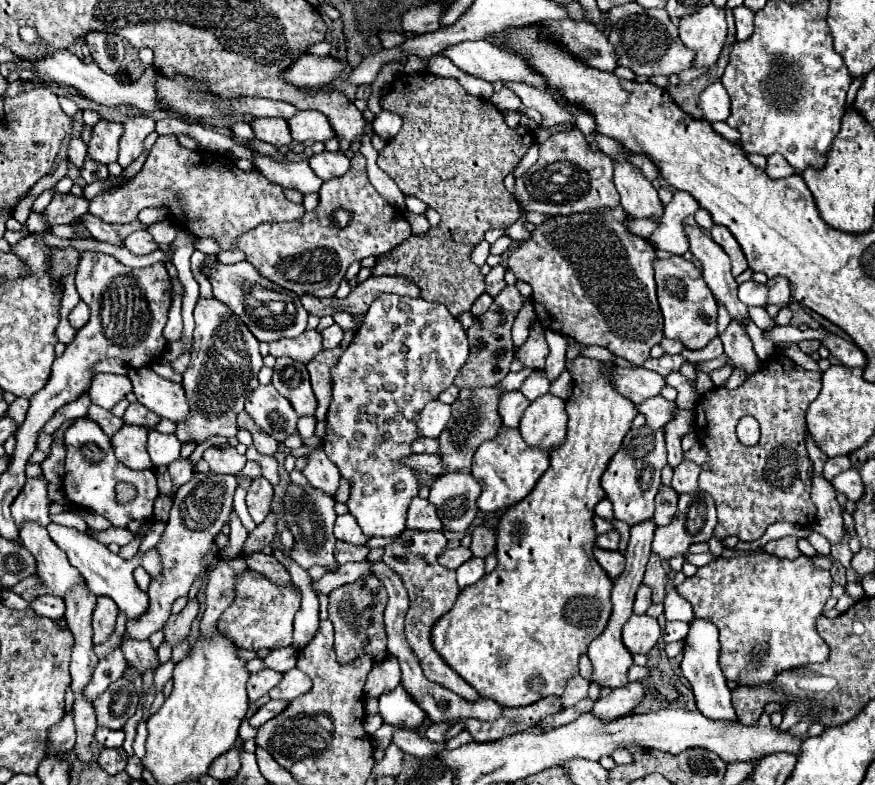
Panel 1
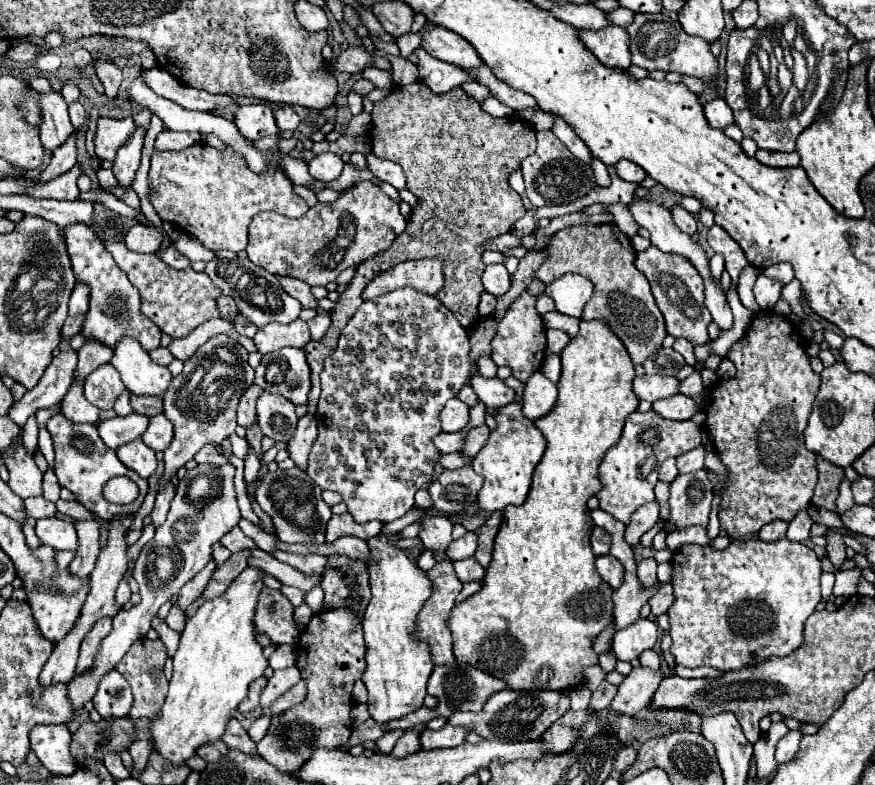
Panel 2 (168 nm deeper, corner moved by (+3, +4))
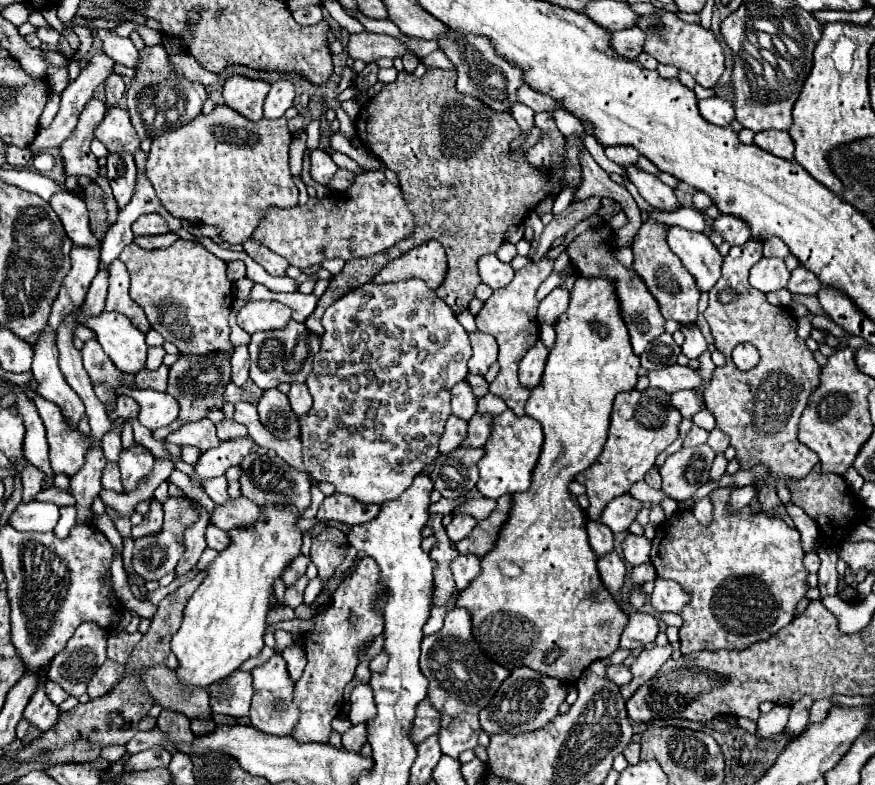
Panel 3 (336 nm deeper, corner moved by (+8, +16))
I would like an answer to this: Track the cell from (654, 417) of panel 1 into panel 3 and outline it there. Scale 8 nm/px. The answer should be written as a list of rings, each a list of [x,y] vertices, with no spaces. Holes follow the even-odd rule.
[[[684,390],[684,392],[674,392],[670,396],[670,404],[684,416],[684,418],[692,418],[698,410],[700,410],[700,402],[694,390]]]

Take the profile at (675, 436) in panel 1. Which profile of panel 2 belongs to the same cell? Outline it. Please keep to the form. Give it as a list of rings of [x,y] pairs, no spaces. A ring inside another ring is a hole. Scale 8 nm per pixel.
[[[673,458],[665,460],[665,462],[661,464],[661,468],[659,468],[659,480],[661,480],[661,482],[673,482],[677,474],[679,474],[679,472],[677,472],[677,466],[675,466],[675,460],[673,460]]]

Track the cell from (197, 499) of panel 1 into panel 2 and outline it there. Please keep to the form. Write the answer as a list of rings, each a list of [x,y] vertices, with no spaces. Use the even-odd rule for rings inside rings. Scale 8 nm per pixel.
[[[199,464],[197,468],[189,470],[179,482],[165,524],[157,528],[155,538],[143,546],[135,562],[133,578],[139,584],[141,604],[133,606],[131,610],[121,610],[113,618],[113,630],[101,642],[95,666],[69,684],[69,698],[75,710],[81,710],[83,704],[93,698],[101,676],[111,672],[117,660],[121,660],[131,648],[131,644],[147,634],[147,630],[151,628],[151,618],[157,614],[159,606],[171,600],[171,596],[175,596],[185,582],[189,582],[201,568],[205,568],[205,564],[211,560],[211,546],[239,522],[241,514],[235,498],[233,476],[235,468],[231,464]]]

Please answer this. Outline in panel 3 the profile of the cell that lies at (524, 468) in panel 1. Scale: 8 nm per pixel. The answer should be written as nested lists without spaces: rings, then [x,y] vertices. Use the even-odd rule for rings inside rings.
[[[512,410],[496,416],[488,442],[482,446],[484,458],[478,462],[480,480],[476,488],[486,498],[500,498],[504,494],[516,494],[528,490],[532,482],[532,470],[536,466],[542,448],[542,426],[530,416],[516,416]]]

